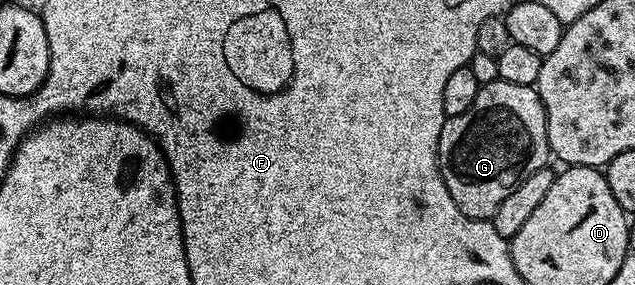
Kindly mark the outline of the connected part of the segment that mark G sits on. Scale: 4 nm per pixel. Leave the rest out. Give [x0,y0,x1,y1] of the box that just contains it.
[439,79,551,220]

